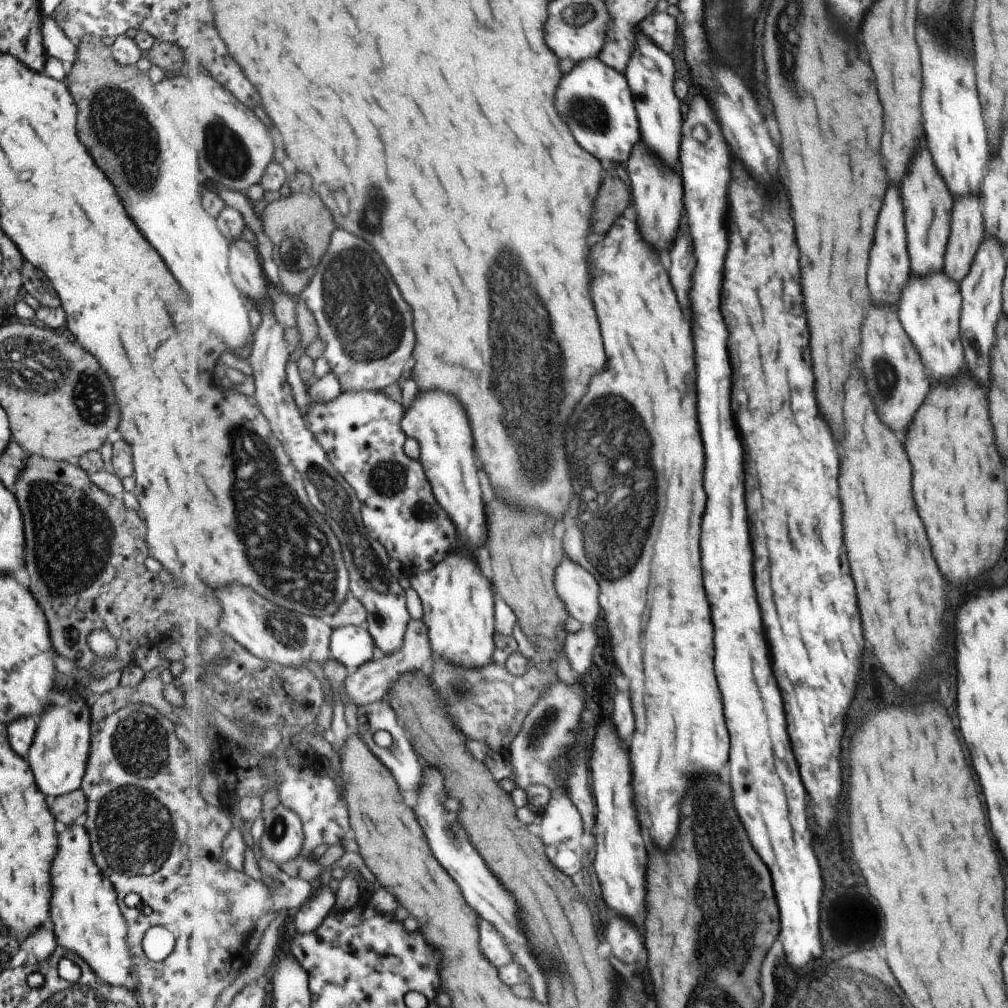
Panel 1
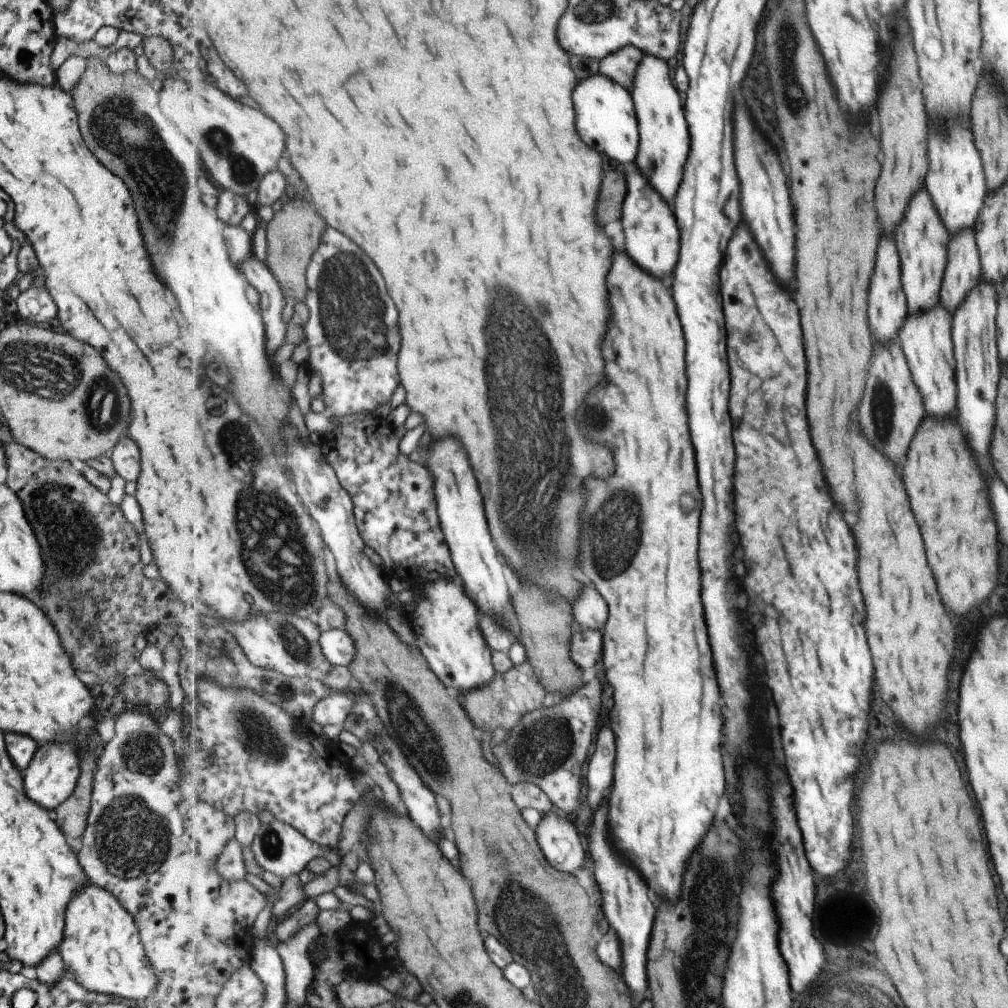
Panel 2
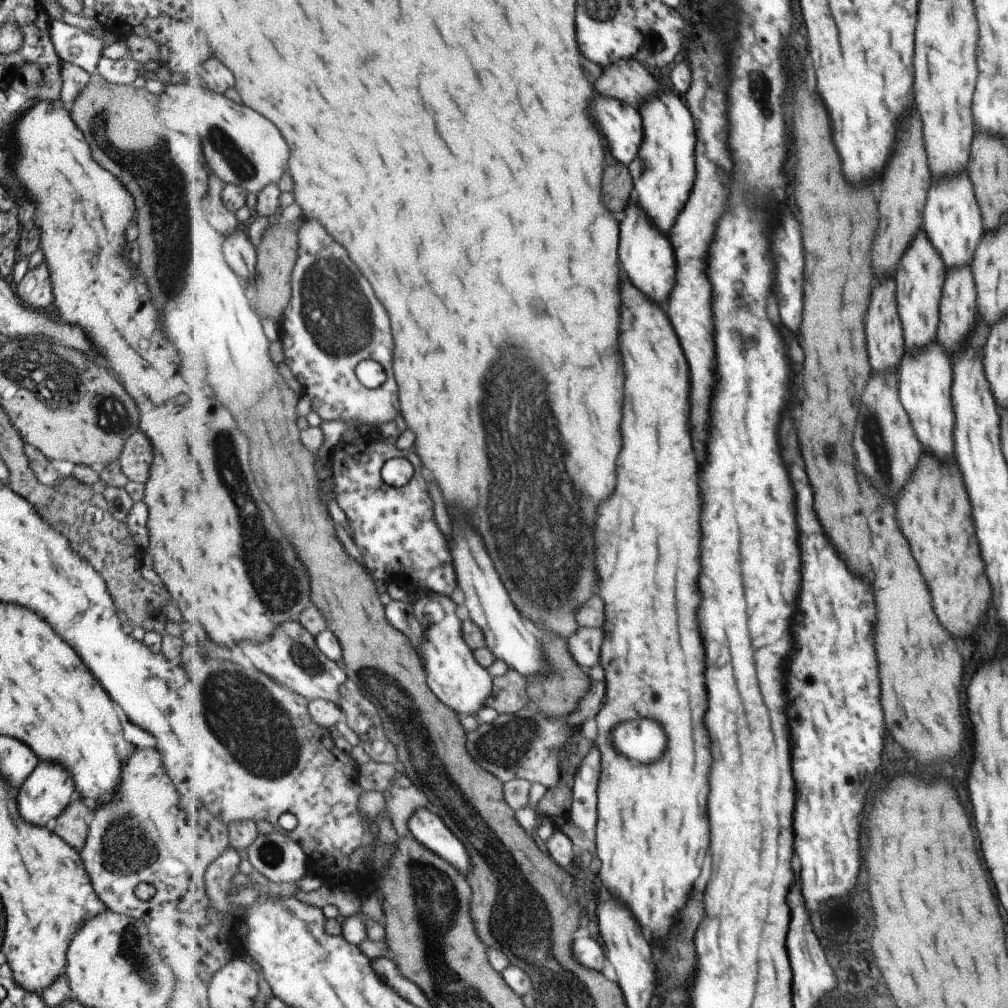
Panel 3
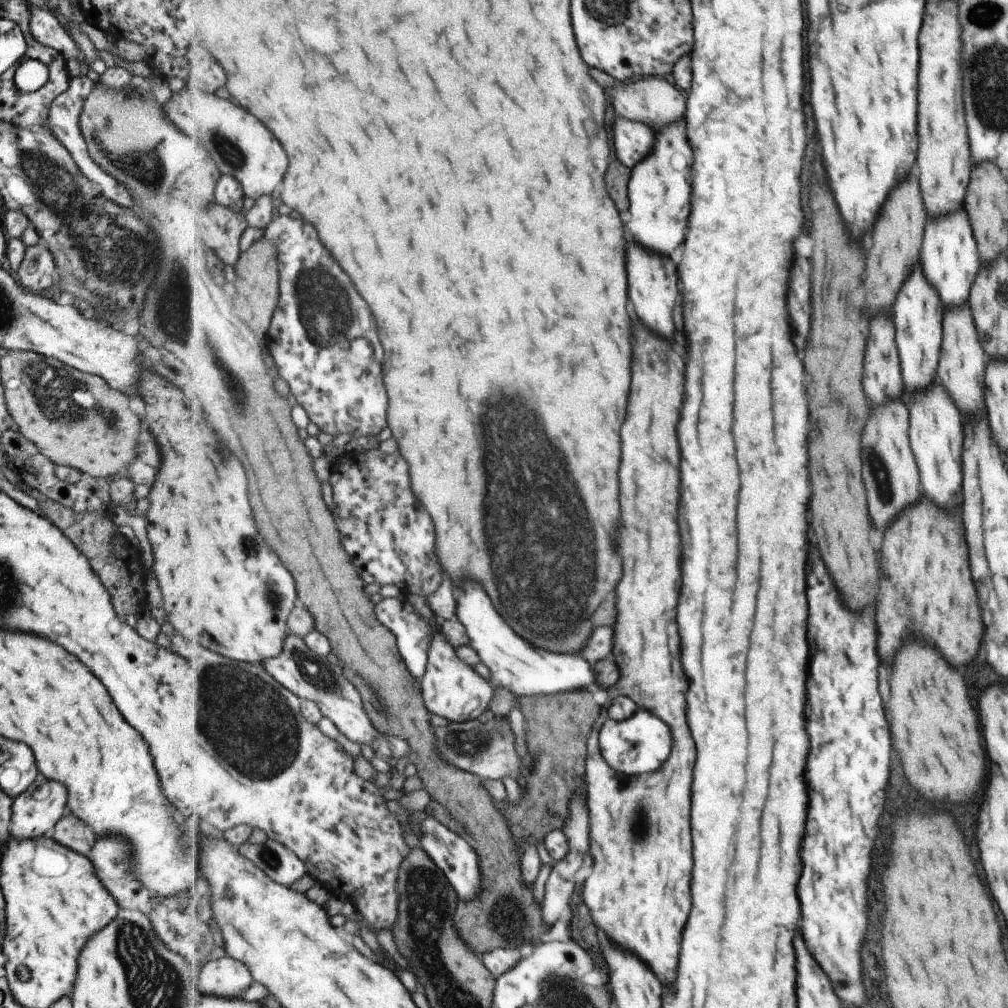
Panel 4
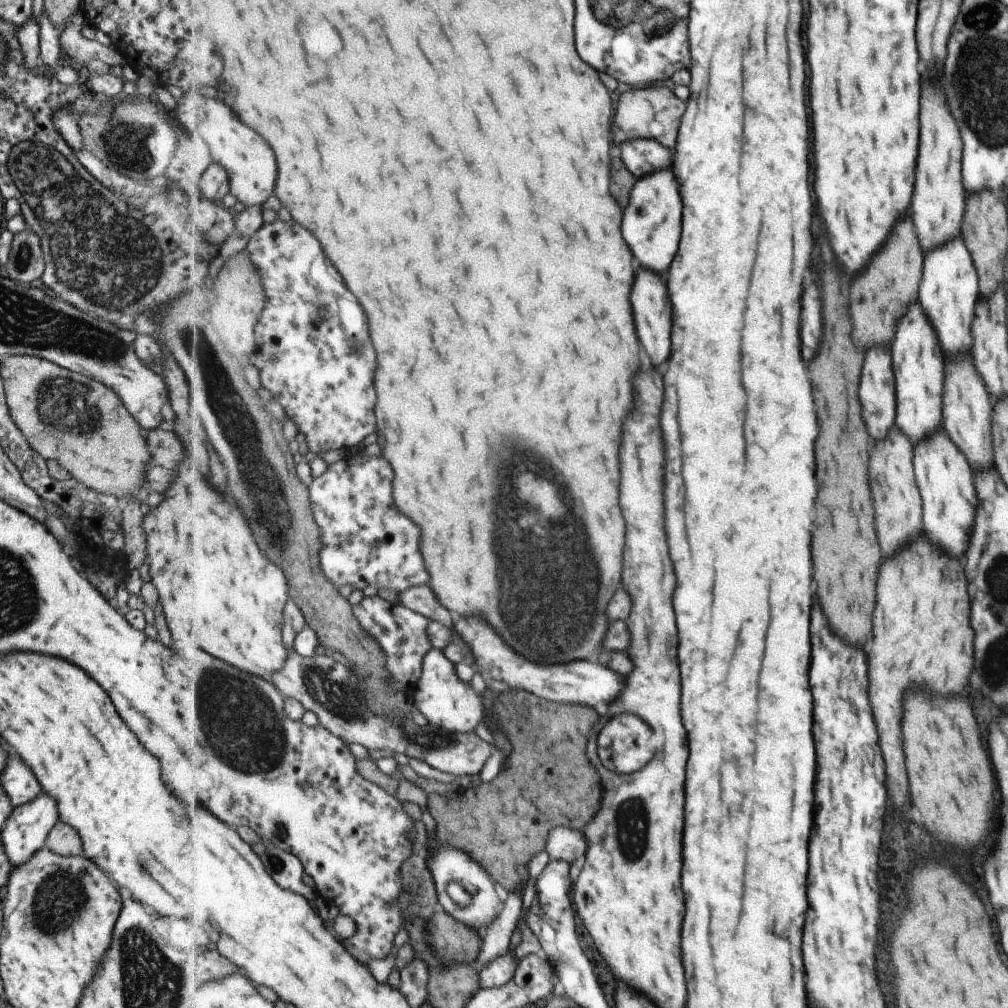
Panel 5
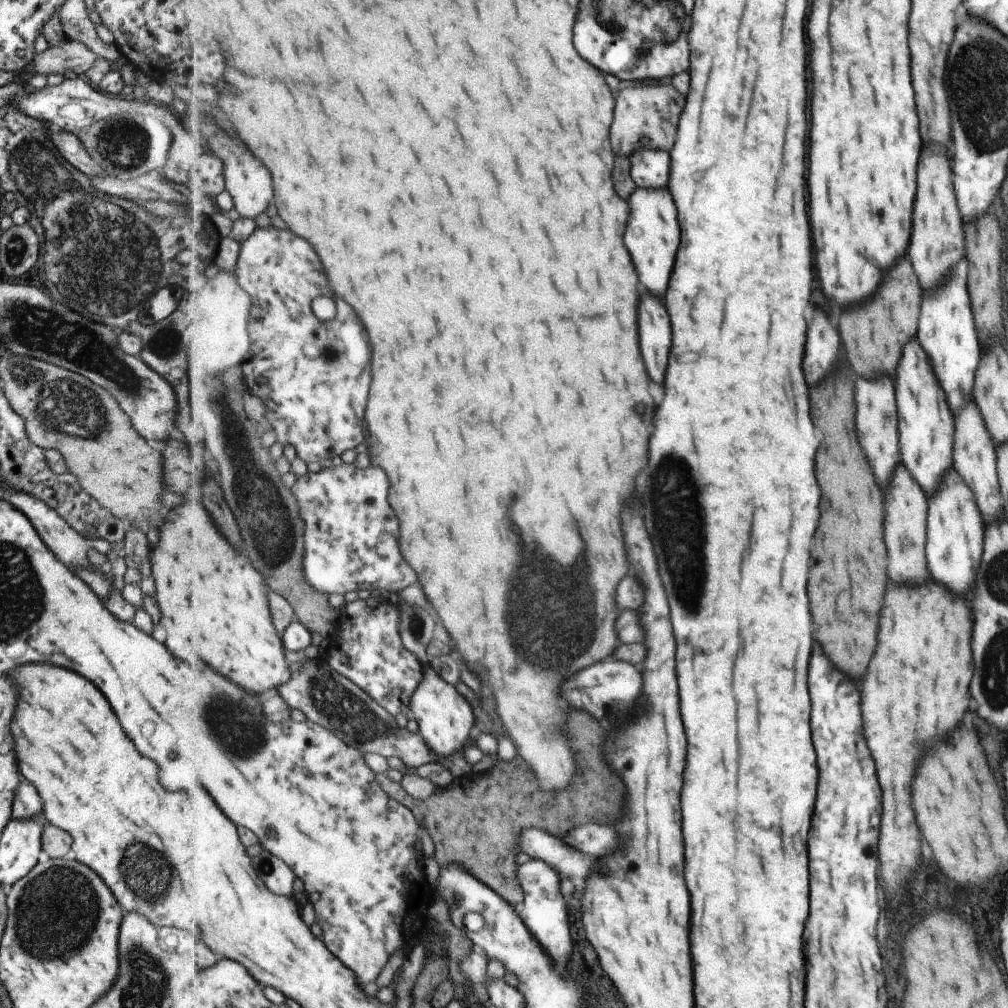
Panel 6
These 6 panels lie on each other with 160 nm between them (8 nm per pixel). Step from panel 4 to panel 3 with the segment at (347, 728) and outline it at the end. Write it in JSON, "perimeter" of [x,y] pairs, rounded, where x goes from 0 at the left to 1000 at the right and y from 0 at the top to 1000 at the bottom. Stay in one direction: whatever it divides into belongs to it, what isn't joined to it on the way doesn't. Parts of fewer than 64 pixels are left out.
{"perimeter":[[[297,616],[282,617],[266,634],[259,637],[243,636],[239,644],[253,662],[295,686],[295,688],[306,694],[332,695],[337,700],[337,681],[345,675],[343,666],[318,647],[312,629]]]}

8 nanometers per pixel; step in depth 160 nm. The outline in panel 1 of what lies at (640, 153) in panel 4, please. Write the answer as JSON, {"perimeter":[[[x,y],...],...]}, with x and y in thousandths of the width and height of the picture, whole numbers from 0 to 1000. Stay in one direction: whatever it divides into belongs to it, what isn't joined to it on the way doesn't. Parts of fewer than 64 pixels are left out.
{"perimeter":[[[595,57],[572,63],[561,75],[557,89],[553,89],[553,109],[557,109],[557,115],[568,129],[572,141],[596,159],[620,165],[637,138],[631,96],[622,74],[600,63]]]}

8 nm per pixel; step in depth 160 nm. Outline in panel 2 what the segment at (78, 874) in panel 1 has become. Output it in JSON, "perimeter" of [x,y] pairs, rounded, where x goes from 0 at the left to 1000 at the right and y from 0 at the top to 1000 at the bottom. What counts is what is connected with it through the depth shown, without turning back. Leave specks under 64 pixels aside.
{"perimeter":[[[86,873],[86,876],[75,883],[64,900],[61,933],[56,942],[62,949],[64,962],[68,962],[84,982],[108,989],[131,990],[141,998],[141,990],[147,989],[154,982],[156,970],[144,948],[139,934],[140,928],[136,916],[116,895],[116,892],[107,883],[88,876]]]}

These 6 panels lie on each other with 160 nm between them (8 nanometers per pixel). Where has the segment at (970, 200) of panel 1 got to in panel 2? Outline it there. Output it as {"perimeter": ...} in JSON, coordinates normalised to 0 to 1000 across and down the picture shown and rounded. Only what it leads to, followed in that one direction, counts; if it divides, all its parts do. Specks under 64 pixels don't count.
{"perimeter":[[[957,227],[947,231],[940,242],[940,262],[935,272],[932,303],[938,304],[943,312],[967,286],[971,274],[971,257],[966,229]]]}

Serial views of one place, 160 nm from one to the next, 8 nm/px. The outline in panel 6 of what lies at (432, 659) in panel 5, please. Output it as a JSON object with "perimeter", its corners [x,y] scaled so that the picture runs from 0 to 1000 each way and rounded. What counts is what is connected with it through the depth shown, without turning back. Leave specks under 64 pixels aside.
{"perimeter":[[[424,661],[421,666],[421,676],[417,683],[409,690],[408,710],[416,718],[416,725],[419,726],[423,737],[437,751],[448,751],[465,734],[465,728],[472,720],[472,709],[468,697],[461,692],[460,688],[455,688],[451,680],[441,677],[432,663]]]}

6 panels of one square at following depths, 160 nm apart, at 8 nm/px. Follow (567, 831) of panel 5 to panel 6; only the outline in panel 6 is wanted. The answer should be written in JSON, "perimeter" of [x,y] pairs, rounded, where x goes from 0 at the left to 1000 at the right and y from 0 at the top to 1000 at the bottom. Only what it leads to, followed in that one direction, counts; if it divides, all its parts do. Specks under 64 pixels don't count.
{"perimeter":[[[584,816],[581,818],[572,818],[559,833],[568,841],[575,843],[584,850],[598,851],[604,847],[610,837],[610,823],[606,818],[595,818],[592,816]]]}

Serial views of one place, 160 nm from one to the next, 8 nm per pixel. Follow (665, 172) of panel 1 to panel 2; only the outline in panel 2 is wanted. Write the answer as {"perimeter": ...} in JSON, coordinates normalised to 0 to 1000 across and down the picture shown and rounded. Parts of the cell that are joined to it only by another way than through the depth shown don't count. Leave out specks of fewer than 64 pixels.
{"perimeter":[[[632,163],[624,167],[621,174],[623,181],[623,191],[619,200],[619,211],[617,212],[617,222],[622,236],[620,244],[622,250],[628,258],[632,258],[634,264],[644,268],[652,276],[660,276],[670,268],[674,260],[674,248],[676,248],[676,232],[674,232],[673,218],[669,207],[660,200],[654,189],[645,182],[644,176],[639,174]]]}

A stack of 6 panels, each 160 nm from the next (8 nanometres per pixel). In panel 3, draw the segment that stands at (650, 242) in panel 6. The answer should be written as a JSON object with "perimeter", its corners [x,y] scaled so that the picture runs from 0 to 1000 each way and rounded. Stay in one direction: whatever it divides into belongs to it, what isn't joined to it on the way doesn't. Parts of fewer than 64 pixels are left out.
{"perimeter":[[[656,82],[658,87],[647,99],[635,105],[639,118],[639,141],[635,153],[624,166],[629,177],[629,196],[640,207],[652,226],[664,230],[678,210],[689,183],[689,145],[691,127],[688,113],[674,93]]]}

